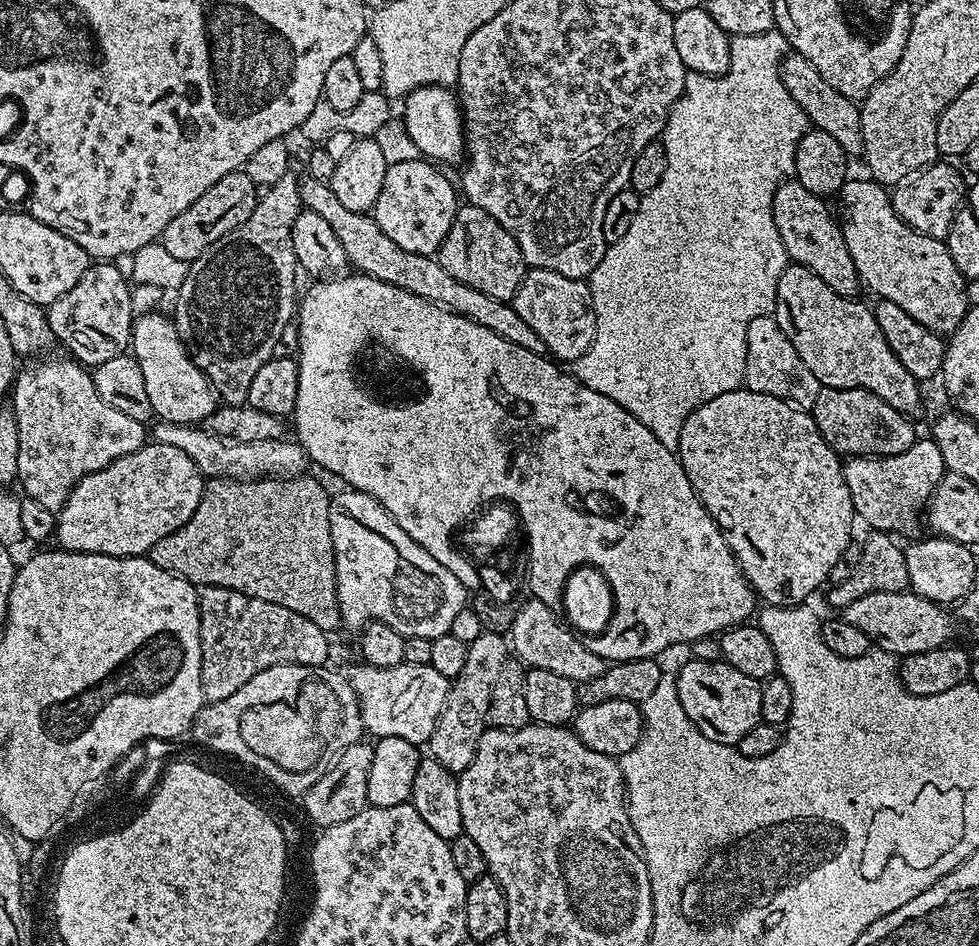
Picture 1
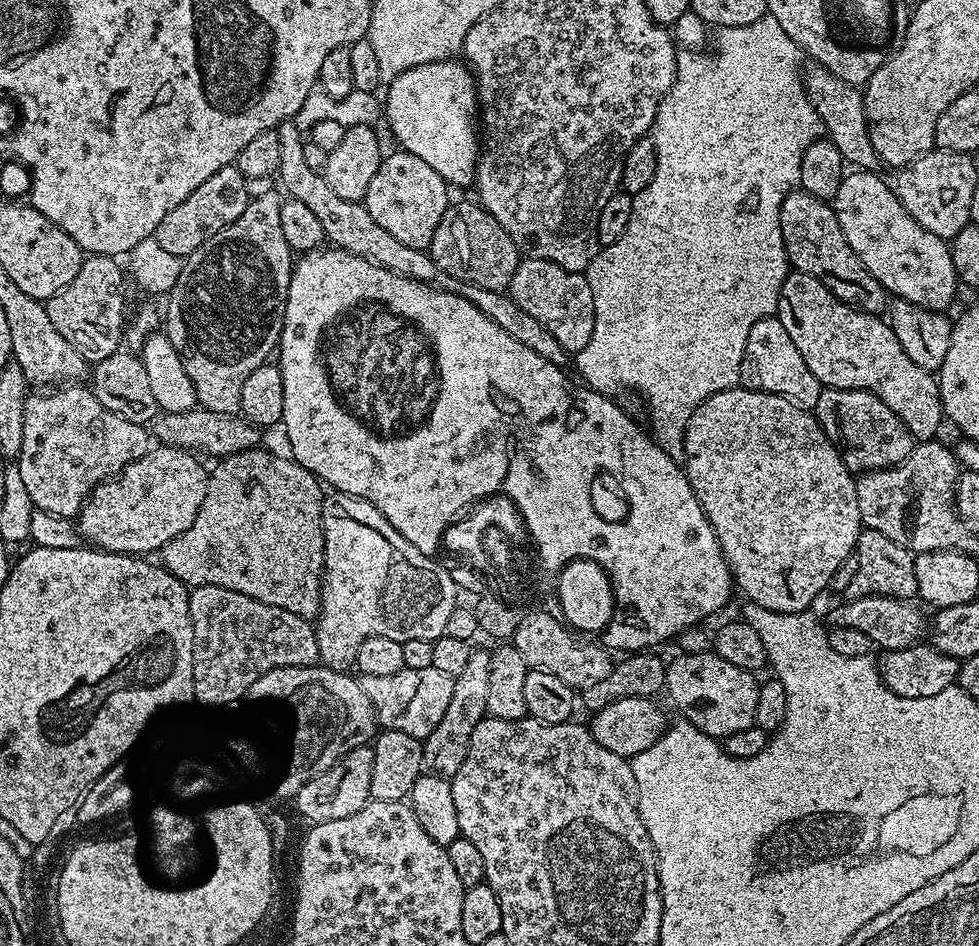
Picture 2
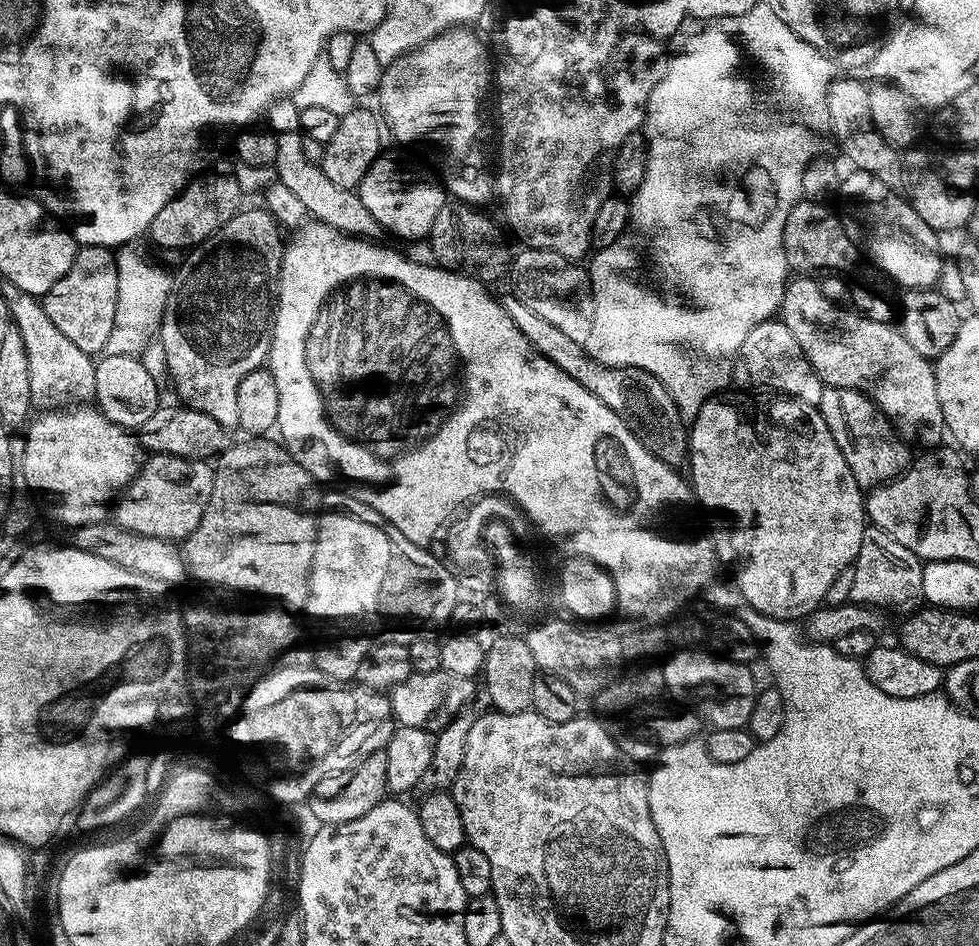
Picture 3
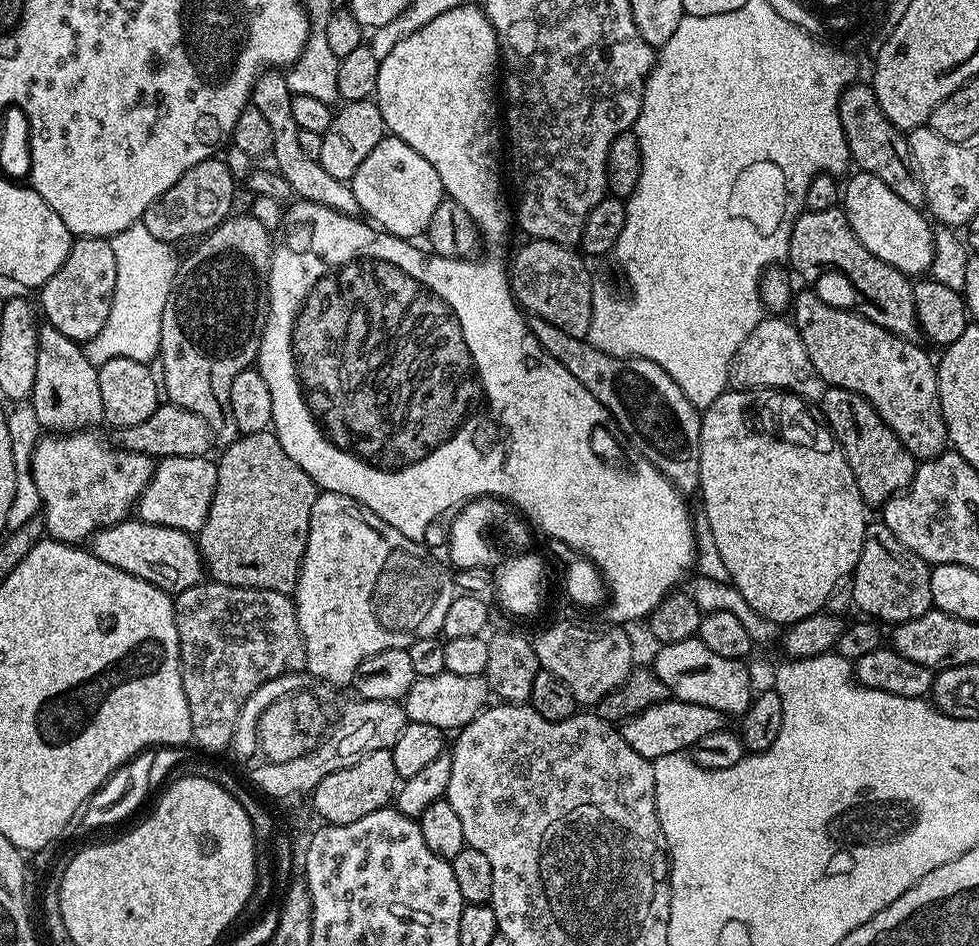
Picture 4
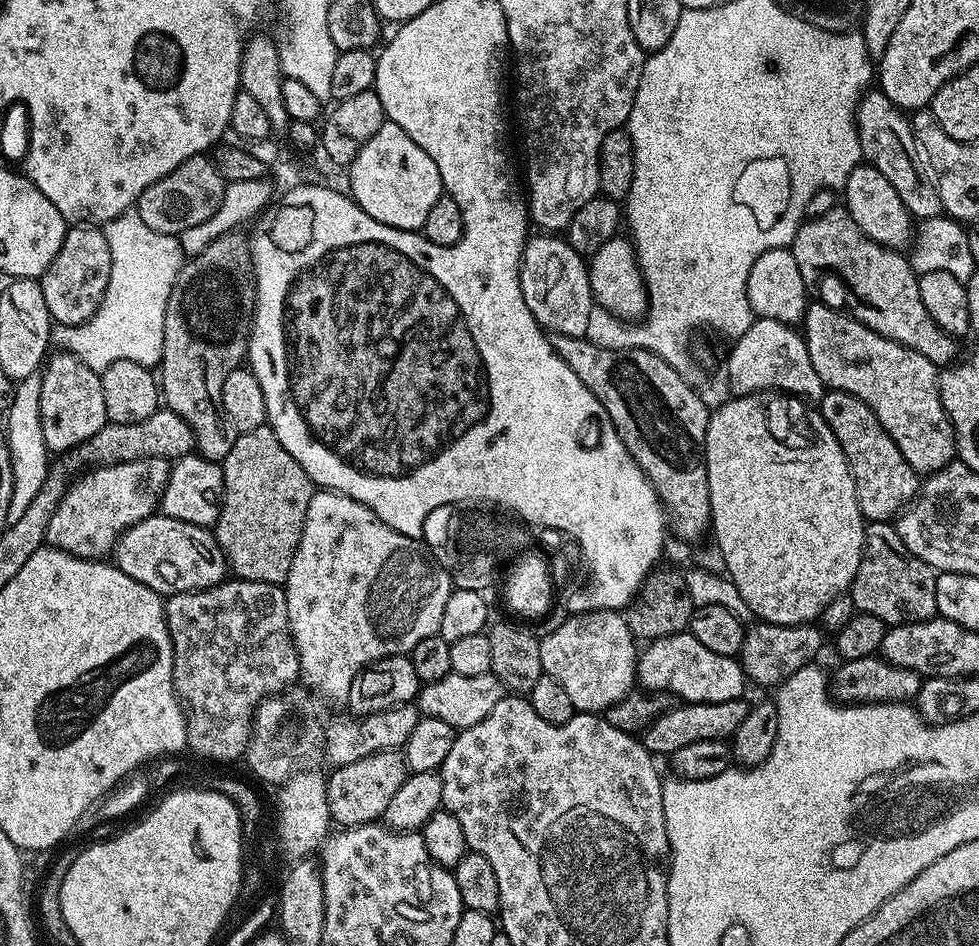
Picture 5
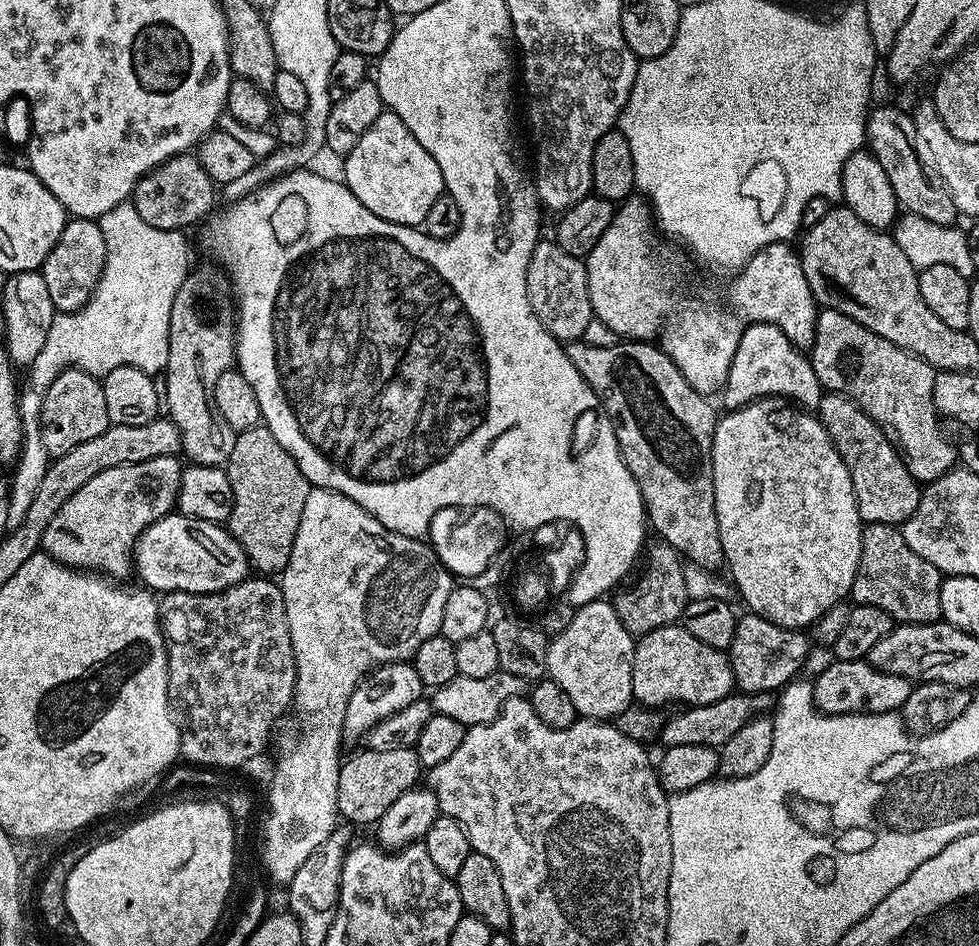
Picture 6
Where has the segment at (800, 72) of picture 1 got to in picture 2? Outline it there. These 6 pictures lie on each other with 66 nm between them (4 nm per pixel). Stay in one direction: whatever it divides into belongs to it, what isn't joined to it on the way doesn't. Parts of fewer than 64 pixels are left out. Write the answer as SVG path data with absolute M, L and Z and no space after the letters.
M812 66L809 72L807 69L803 73L802 79L804 90L816 108L818 118L822 118L827 139L832 140L834 146L838 146L845 162L856 170L879 169L881 162L870 142L870 134L868 133L863 91L857 85L842 82L837 76L819 66Z

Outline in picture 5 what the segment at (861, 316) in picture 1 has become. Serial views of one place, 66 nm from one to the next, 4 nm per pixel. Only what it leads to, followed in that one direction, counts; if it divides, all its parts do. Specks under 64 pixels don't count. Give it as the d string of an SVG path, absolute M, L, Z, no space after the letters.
M814 302L809 303L805 310L802 335L808 342L810 362L814 362L814 370L818 370L818 378L822 378L825 389L854 394L854 398L866 402L890 438L894 438L898 450L902 450L902 458L910 462L915 472L931 474L957 459L955 430L940 401L938 368L930 362L930 358L870 330L855 315L848 313L847 316L844 312L835 312L824 304Z

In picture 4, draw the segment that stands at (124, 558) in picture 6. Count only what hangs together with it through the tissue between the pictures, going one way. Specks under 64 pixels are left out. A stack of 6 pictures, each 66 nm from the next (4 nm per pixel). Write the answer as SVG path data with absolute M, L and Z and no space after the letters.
M81 430L67 434L41 435L40 441L34 446L32 477L40 495L42 524L51 539L61 540L63 544L79 545L97 530L129 519L131 512L128 511L137 507L139 498L152 477L153 457L137 452L125 452L109 444L96 430Z

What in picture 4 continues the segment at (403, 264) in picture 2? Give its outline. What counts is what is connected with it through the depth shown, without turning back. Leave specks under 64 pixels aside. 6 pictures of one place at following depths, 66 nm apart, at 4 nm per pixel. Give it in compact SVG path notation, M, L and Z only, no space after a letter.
M266 70L252 87L251 107L258 109L265 116L274 138L274 146L270 154L278 158L276 171L282 178L286 178L286 182L290 182L293 193L300 200L309 200L326 208L332 208L343 216L355 217L360 212L360 207L358 198L354 198L352 193L351 183L336 180L332 175L326 174L326 170L322 170L319 160L306 158L306 155L302 154L299 142L300 127L298 122L294 122L292 110L293 95L292 87L288 85L287 75L280 70Z

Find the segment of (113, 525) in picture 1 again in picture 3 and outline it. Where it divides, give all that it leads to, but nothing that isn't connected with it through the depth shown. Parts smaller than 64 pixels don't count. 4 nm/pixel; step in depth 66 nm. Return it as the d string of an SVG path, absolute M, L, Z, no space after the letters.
M149 455L140 468L140 472L128 487L120 493L115 501L116 518L114 524L126 532L140 536L182 542L202 522L202 514L206 511L206 502L210 502L212 493L212 474L214 468L206 460L187 460L177 456Z

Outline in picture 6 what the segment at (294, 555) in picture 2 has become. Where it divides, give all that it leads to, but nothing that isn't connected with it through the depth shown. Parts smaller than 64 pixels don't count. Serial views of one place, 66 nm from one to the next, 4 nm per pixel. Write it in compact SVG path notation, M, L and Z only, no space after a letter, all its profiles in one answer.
M257 426L237 435L234 450L230 450L230 458L226 465L232 491L232 509L226 521L226 528L234 539L241 544L248 556L249 565L260 574L283 573L286 562L290 558L290 550L294 546L294 534L298 532L298 522L302 520L302 506L306 506L306 498L310 491L308 479L296 465L296 459L274 438L267 426Z

